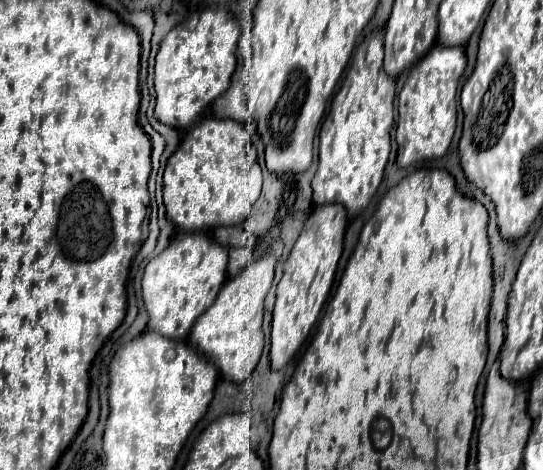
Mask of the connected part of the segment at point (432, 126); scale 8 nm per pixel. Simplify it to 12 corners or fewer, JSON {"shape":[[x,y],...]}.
{"shape":[[434,45],[398,95],[398,167],[442,157],[464,47]]}

